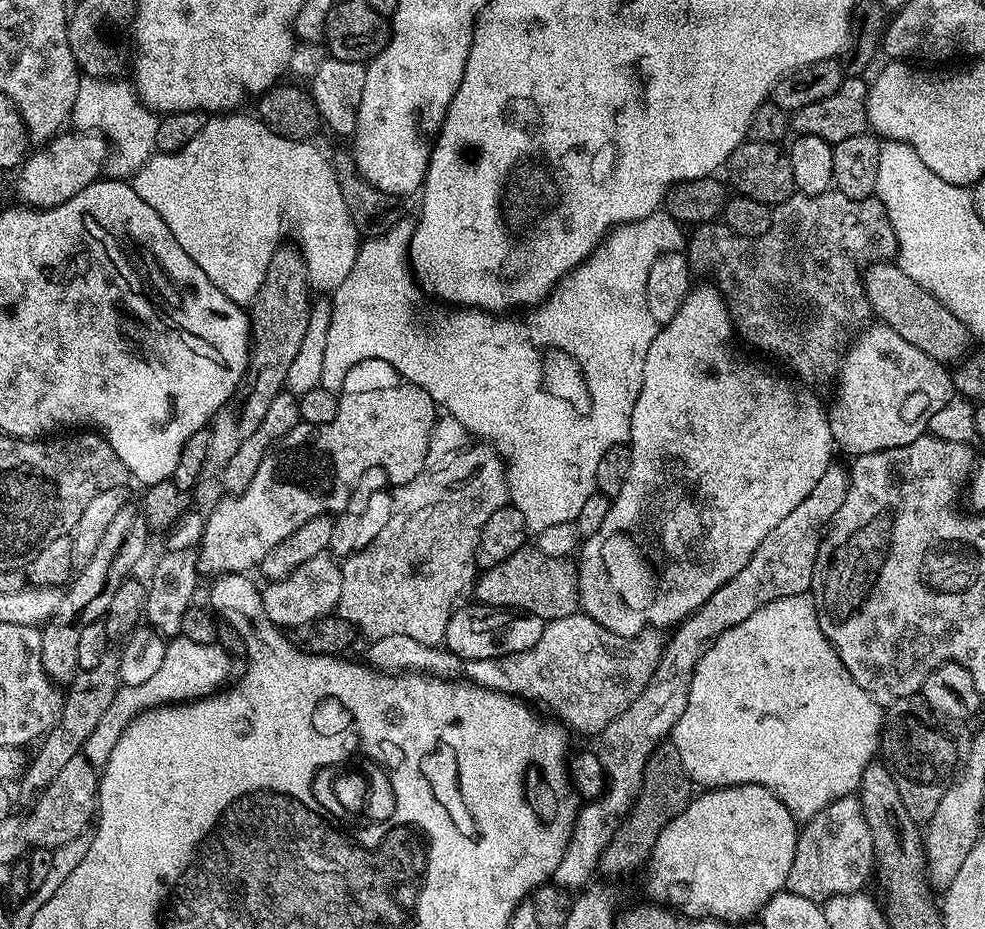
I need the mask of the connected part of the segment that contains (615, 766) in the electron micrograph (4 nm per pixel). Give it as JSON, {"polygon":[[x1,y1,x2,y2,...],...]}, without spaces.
{"polygon":[[839,466,828,468,818,486,814,486,814,490,810,490,810,494,806,494,806,498,802,498,802,502,798,502,798,506,794,506,794,510,790,510,790,514,786,514,770,534,766,534,766,538,762,538,758,550,750,562,746,562,744,569,732,580,727,580,692,615,675,625,673,636,667,637,664,653,646,690,642,690,642,694,638,694,638,698,634,698,634,702,630,702,630,706,626,706,626,710,622,710,622,714,618,714,618,718,614,718,614,722,599,734,598,753,607,776,607,787,600,797,587,801,577,811,566,854,562,854,562,862,558,862,554,877,559,888,583,889,591,881,588,879,597,875,606,846,644,789,644,771,650,754,671,737,673,726,678,718,682,718,682,710,686,710,690,682,702,654,706,654,706,650,710,650,726,630,738,626,738,622,746,622,754,610,787,596,805,595,811,589,820,544,832,523,832,516,838,506,842,506,842,498,846,498,847,489,847,471]]}

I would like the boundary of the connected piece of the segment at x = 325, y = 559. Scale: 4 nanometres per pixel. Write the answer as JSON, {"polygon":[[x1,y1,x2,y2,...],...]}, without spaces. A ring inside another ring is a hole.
{"polygon":[[331,555,312,558,286,578,263,585,260,597,264,612,281,630,295,630,305,624,331,616,339,609,342,598,343,567],[289,628,289,629,288,629]]}

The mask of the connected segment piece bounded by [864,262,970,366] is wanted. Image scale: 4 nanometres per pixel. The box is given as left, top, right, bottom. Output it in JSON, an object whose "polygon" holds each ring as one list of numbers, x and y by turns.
{"polygon":[[869,264,864,270,864,289,872,307,872,316,879,323,890,326,895,332,902,334,902,338,906,338,910,346,918,346,922,354,945,366,955,365,969,355,968,327,958,318,954,318,954,314,950,314,950,310,946,310,946,306,942,306,942,302,938,302,934,294,922,290,922,286,914,282,914,278,906,278,899,264]]}

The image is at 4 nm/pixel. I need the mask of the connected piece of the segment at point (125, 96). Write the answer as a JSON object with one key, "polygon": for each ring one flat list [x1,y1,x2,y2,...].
{"polygon":[[116,78,81,79,78,98,74,98,71,119,85,132,99,132,114,149,110,156,110,172,116,178,131,178,156,152,156,139,161,117,140,101,131,83,120,84]]}

